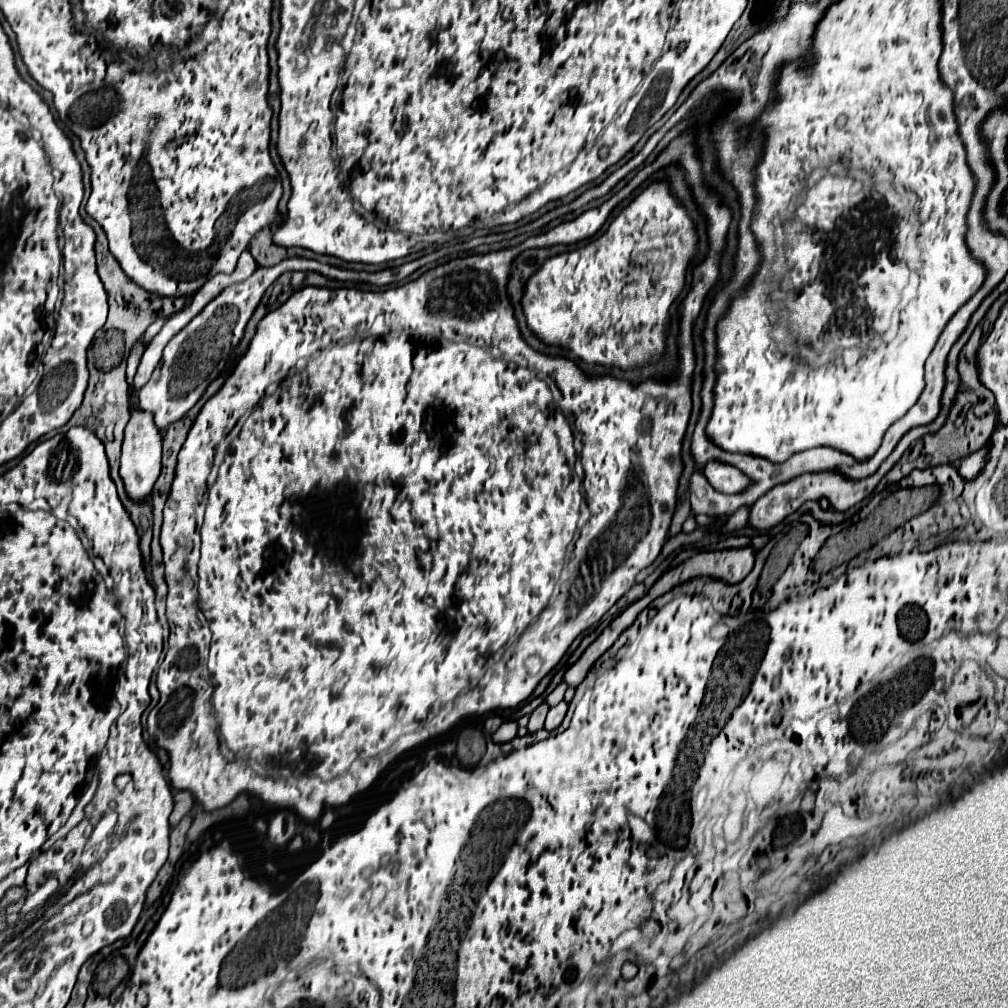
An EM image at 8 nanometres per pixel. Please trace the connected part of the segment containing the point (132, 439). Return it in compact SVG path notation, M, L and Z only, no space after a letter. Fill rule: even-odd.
M133 411L125 427L125 441L121 451L121 479L129 499L137 503L145 501L151 495L159 473L161 473L161 433L155 427L151 415L147 415L145 411Z

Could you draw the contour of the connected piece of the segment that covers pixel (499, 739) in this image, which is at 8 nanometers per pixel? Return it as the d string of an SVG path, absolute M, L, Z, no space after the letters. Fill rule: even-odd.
M505 721L505 723L493 733L493 741L495 741L495 743L507 743L507 741L511 741L515 735L517 735L517 723Z

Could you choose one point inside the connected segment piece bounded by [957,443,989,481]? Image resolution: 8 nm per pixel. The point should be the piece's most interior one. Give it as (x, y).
(969, 469)

